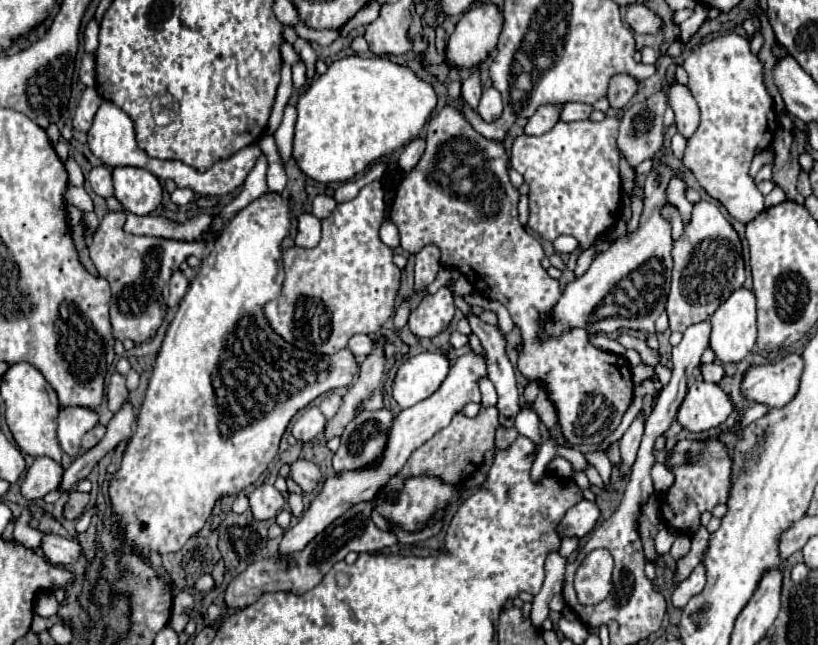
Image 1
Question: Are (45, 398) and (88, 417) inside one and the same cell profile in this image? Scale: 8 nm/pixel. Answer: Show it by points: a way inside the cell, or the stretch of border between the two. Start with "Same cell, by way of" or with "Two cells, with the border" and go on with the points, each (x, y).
Two cells, with the border (60, 408), (57, 427), (57, 439), (58, 444), (61, 446), (63, 452)

